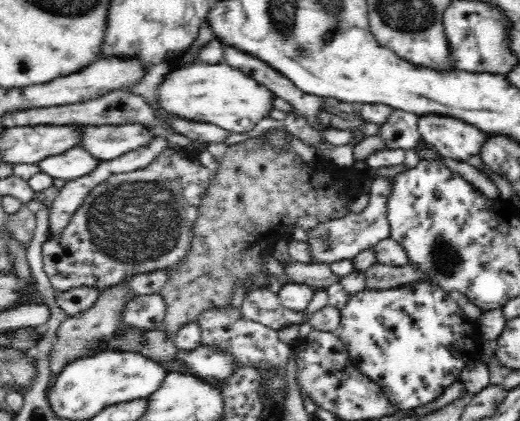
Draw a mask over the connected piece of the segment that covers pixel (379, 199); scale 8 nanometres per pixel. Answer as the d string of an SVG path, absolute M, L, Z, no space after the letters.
M376 174L371 178L371 184L372 186L370 186L370 190L367 192L369 203L361 212L349 212L342 218L322 222L308 232L310 239L308 243L311 245L313 257L311 263L326 262L330 264L338 262L342 258L354 259L362 250L376 247L378 242L391 236L387 215L387 202L390 195L394 193L394 180L388 176Z

